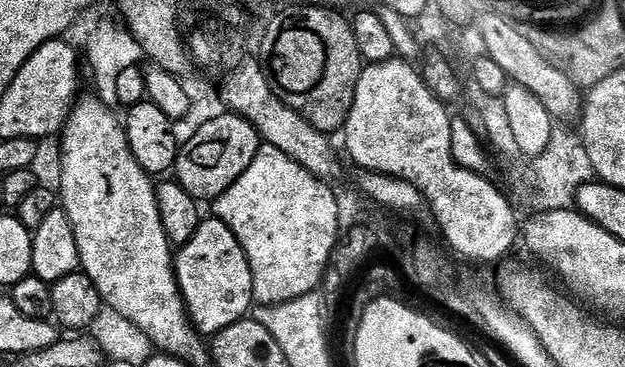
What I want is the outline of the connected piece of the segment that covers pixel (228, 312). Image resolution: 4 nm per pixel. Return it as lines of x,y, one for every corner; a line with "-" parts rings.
209,216
201,221
192,239
179,247
174,269
188,317
201,335
214,336
230,324
241,321
247,315
244,313
253,309
250,264
230,228
219,218

